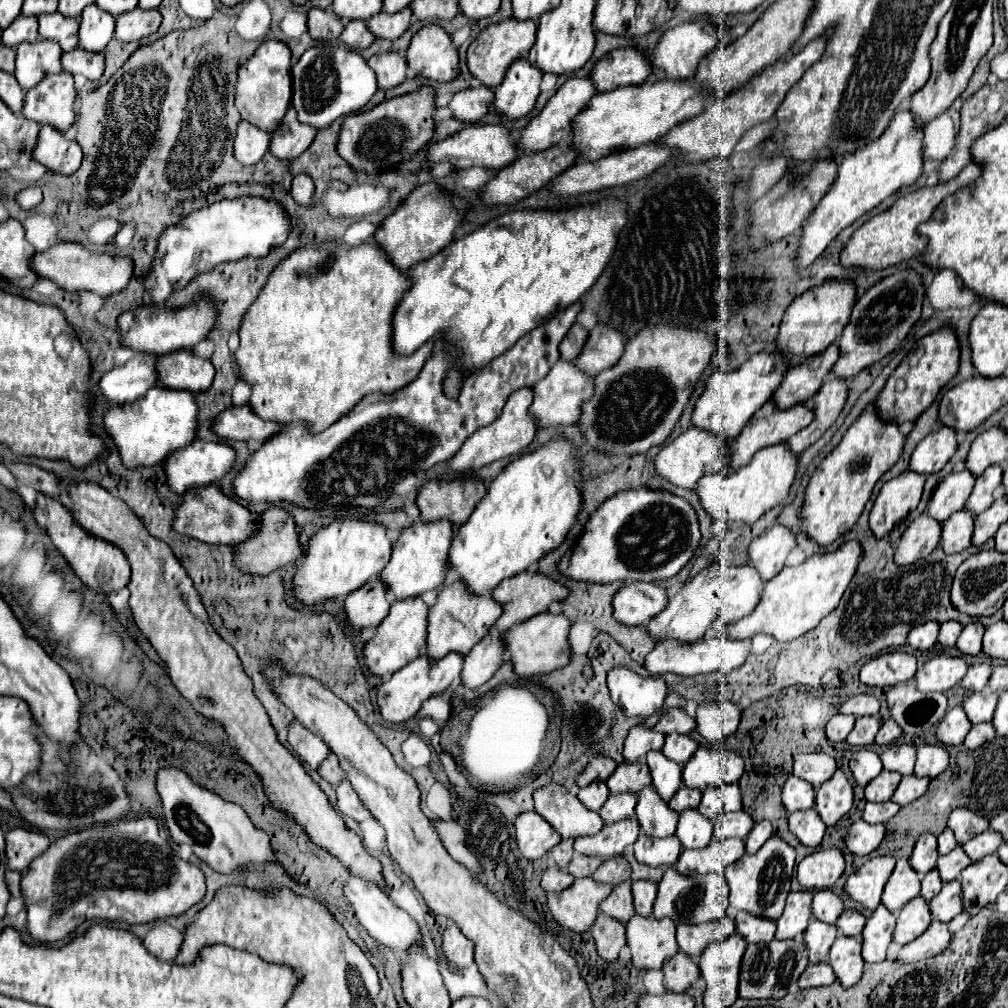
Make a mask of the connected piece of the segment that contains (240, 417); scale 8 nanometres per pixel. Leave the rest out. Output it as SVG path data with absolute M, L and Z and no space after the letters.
M231 405L223 415L217 415L211 421L211 431L221 439L233 441L247 441L255 439L259 443L267 441L279 425L273 421L259 419L249 405Z

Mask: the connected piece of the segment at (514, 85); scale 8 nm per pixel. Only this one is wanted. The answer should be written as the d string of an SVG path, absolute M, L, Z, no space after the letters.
M517 59L507 69L503 83L495 87L495 113L509 121L527 115L539 97L541 77L543 75L539 75L539 71L535 71L525 59Z

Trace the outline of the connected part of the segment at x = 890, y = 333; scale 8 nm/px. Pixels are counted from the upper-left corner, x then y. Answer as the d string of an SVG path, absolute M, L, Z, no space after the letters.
M899 269L883 281L875 283L863 297L853 305L849 325L843 329L839 345L839 359L833 365L833 375L839 379L851 379L873 363L889 355L909 333L913 323L921 315L923 285L921 277L911 269Z

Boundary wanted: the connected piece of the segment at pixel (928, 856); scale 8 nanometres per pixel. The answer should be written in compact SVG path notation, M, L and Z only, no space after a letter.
M925 833L925 835L919 837L919 841L917 841L915 849L913 849L913 855L909 857L911 867L913 867L919 875L929 873L929 871L935 867L935 863L937 863L939 853L937 853L935 843L937 843L937 837L931 835L931 833Z

